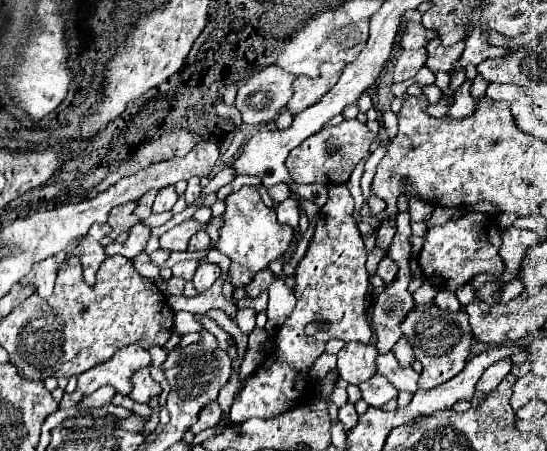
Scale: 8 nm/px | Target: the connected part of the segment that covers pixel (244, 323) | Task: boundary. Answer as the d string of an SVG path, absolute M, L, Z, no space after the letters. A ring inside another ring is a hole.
M243 308L243 310L237 310L233 322L239 326L239 330L243 334L251 334L251 330L255 328L255 310L253 308Z

